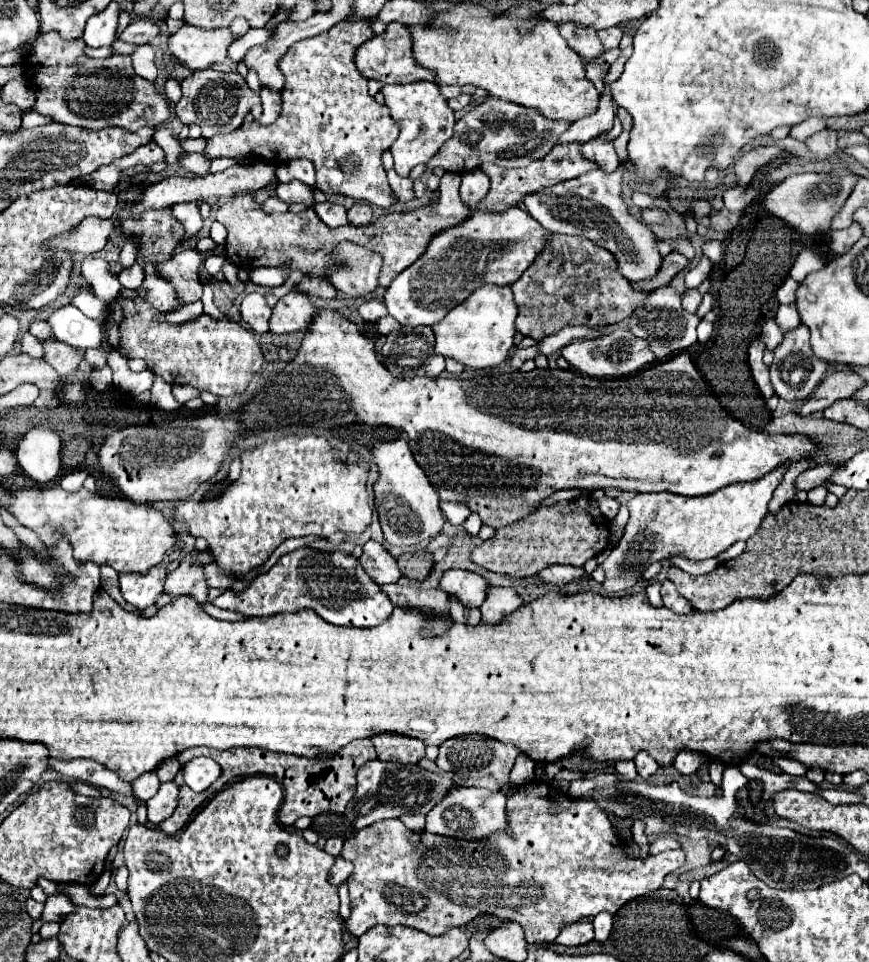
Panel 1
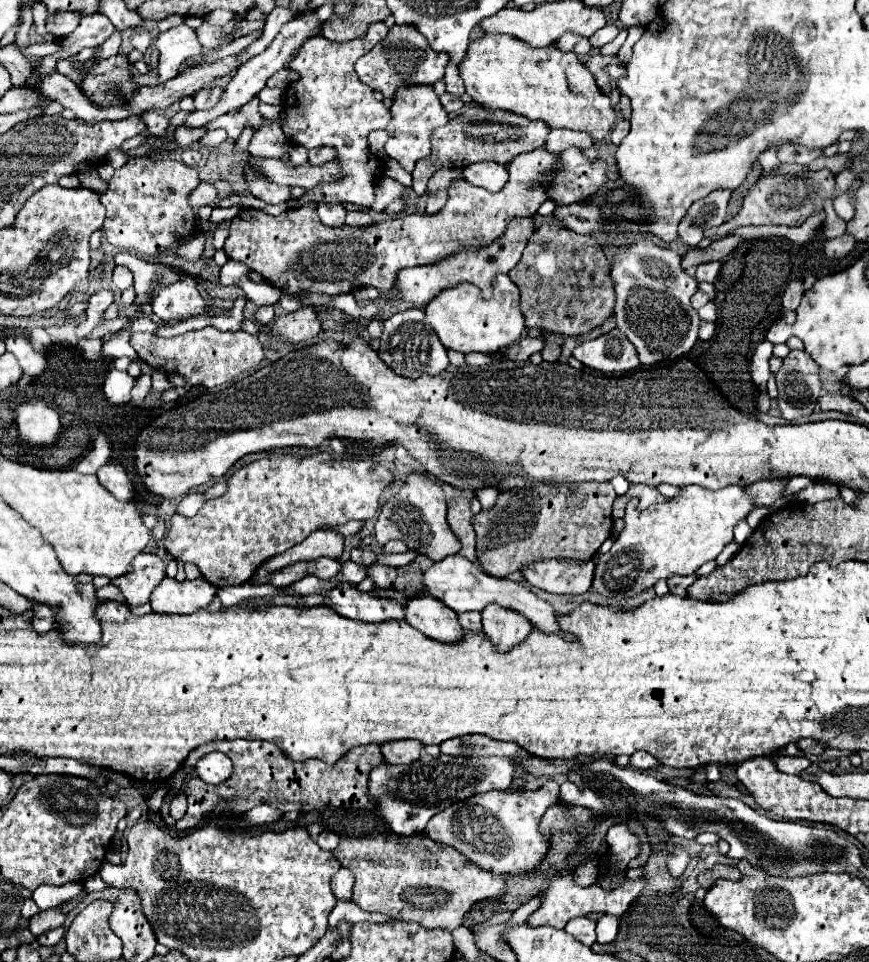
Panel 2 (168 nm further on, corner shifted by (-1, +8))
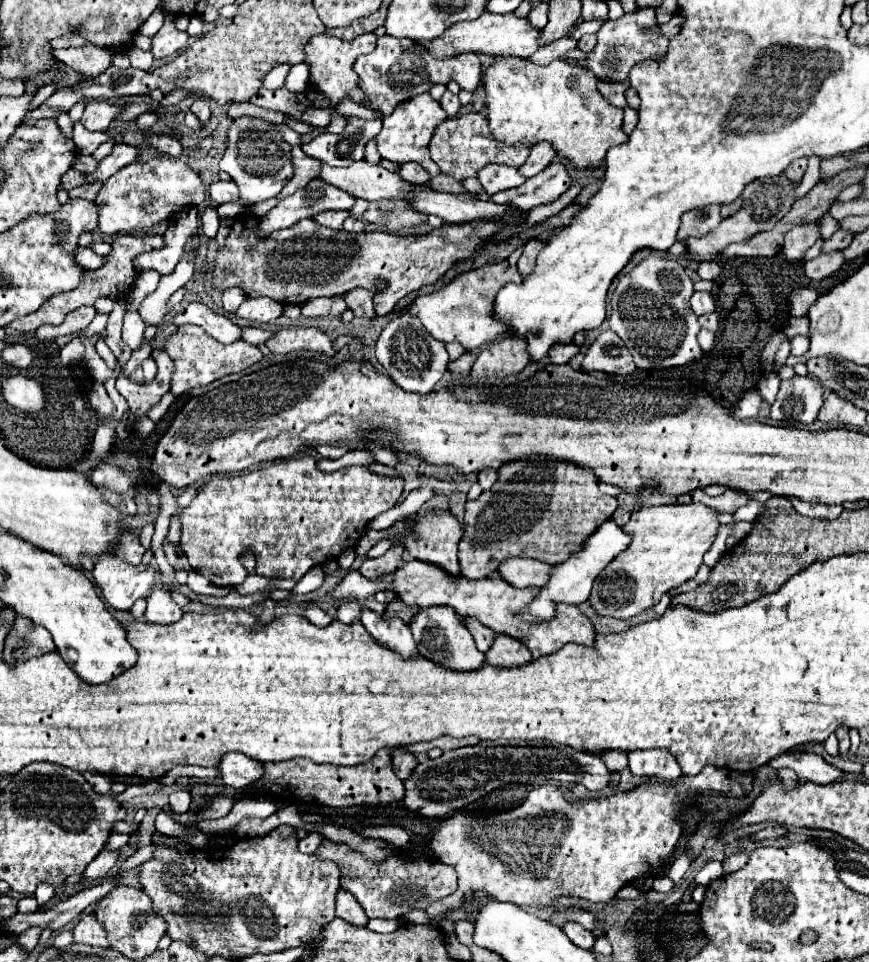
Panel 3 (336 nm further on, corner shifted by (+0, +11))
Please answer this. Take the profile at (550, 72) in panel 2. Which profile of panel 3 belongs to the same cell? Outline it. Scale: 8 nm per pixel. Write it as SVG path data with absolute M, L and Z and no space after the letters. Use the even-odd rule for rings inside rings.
M494 56L494 62L486 68L482 76L482 86L486 94L486 114L490 120L490 128L494 136L498 136L498 140L506 144L524 142L534 146L536 142L548 140L554 150L558 150L558 154L570 158L580 168L590 168L602 164L610 146L626 142L626 134L622 132L622 110L608 104L608 100L596 88L594 74L582 64L554 60L552 64L542 66L526 58Z

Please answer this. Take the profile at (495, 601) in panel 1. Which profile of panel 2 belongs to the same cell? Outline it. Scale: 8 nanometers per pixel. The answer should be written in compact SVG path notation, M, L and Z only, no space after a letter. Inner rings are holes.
M487 605L483 611L483 633L487 639L491 639L499 653L511 651L511 647L523 643L531 629L531 623L523 615L517 615L515 611L503 609L499 605Z

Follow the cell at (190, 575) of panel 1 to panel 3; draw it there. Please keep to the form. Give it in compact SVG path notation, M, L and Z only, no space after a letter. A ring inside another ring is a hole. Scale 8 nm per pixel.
M156 588L148 598L148 608L144 612L144 618L154 624L174 624L182 618L182 608L172 600L170 592L166 588Z

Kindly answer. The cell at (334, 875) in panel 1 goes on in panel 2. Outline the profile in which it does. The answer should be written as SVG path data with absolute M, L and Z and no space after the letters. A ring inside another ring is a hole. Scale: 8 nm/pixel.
M341 867L337 875L331 879L331 889L339 901L351 901L351 887L353 887L353 875L349 869Z

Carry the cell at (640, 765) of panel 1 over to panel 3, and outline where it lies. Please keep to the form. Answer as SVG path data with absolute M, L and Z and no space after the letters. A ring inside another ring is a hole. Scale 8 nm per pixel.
M632 750L628 752L628 768L638 776L658 776L664 780L676 780L682 770L676 758L666 750Z

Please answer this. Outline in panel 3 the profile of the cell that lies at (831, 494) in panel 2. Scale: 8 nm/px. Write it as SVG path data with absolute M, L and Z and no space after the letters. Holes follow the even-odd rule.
M788 498L792 502L792 506L796 508L798 514L802 516L810 516L810 518L820 518L820 520L834 520L840 516L840 512L844 510L840 504L822 504L822 502L806 502L800 498Z

